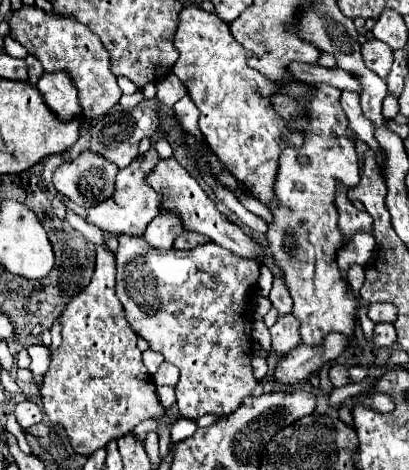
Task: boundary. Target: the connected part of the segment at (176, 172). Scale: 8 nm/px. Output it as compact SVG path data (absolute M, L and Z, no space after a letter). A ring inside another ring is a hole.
M167 158L167 160L159 160L155 170L149 174L149 184L163 192L163 208L175 210L181 214L185 230L193 230L199 234L209 236L215 244L231 250L233 254L239 254L241 258L255 258L255 260L265 260L265 246L251 240L239 226L235 226L233 222L227 220L227 216L223 216L217 206L213 204L213 200L205 194L205 190L197 184L195 178L189 176L189 172L185 168L181 168L177 164L175 158Z

